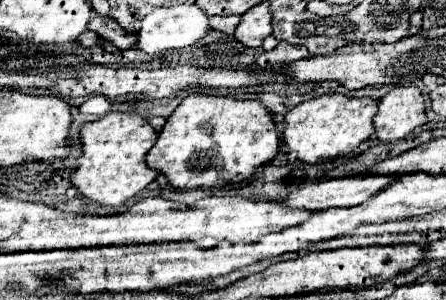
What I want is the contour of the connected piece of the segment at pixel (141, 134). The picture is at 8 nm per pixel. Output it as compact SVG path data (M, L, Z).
M108 113L100 121L86 123L80 131L84 153L76 159L70 173L72 185L88 199L102 205L122 205L148 183L152 183L160 171L146 165L146 153L156 143L156 129L140 115L134 113Z

